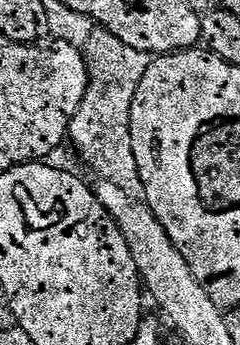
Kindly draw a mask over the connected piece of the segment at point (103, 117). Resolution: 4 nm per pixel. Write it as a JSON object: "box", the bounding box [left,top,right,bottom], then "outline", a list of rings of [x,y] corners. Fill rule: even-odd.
{"box":[69,27,132,169],"outline":[[[95,27],[92,35],[88,35],[88,43],[84,46],[86,59],[86,94],[77,113],[74,114],[69,136],[74,137],[78,149],[84,156],[94,156],[95,166],[108,169],[114,157],[114,147],[130,138],[130,112],[132,103],[122,103],[118,95],[118,51],[122,51],[122,40],[112,35],[107,29]]]}

